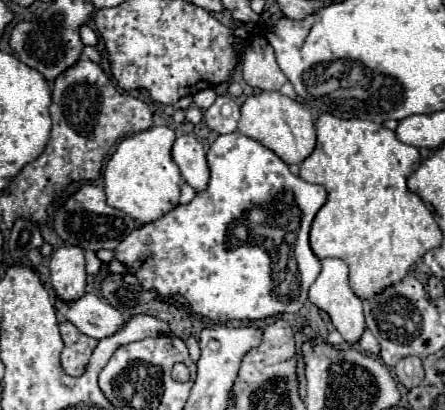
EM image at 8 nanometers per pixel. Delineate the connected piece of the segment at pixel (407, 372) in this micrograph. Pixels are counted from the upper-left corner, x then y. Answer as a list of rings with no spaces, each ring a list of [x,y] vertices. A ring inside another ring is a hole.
[[[415,356],[401,358],[401,360],[397,362],[397,366],[395,366],[395,374],[397,374],[399,382],[401,382],[405,388],[419,386],[419,382],[425,378],[421,358],[415,358]]]

